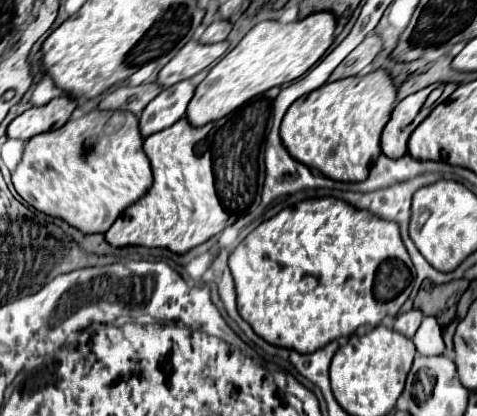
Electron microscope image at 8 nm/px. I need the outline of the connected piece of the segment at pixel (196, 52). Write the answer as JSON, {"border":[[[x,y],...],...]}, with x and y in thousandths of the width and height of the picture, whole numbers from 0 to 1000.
{"border":[[[396,99],[338,171],[329,200],[358,209],[384,190],[405,185],[434,156],[455,147],[480,118],[480,99],[459,99],[455,108],[421,108],[417,99]]]}

